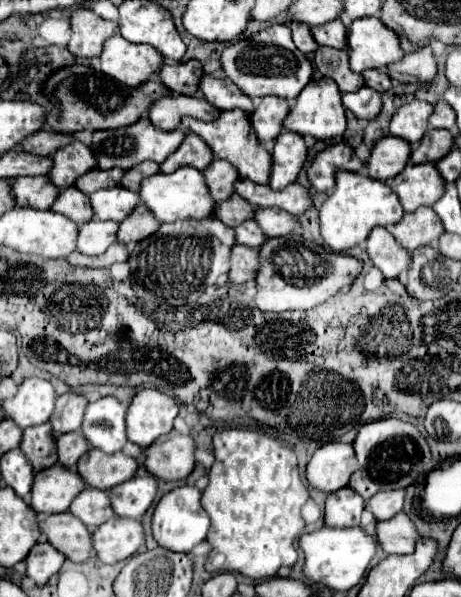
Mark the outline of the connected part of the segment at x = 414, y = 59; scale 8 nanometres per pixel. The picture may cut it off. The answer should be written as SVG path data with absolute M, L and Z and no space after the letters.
M422 47L404 55L400 63L388 67L388 75L396 83L430 83L438 73L436 59L430 47Z

